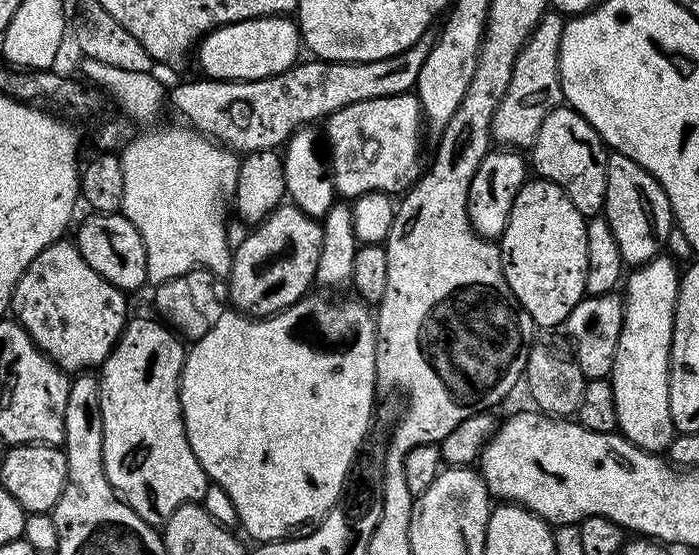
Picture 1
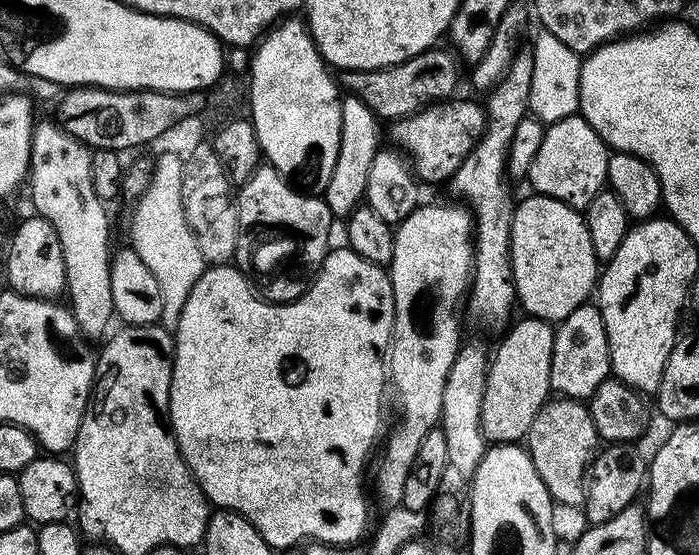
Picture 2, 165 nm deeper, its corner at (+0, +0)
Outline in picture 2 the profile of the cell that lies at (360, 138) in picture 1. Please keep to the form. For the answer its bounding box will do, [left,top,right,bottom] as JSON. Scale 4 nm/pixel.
[391,98,488,185]

